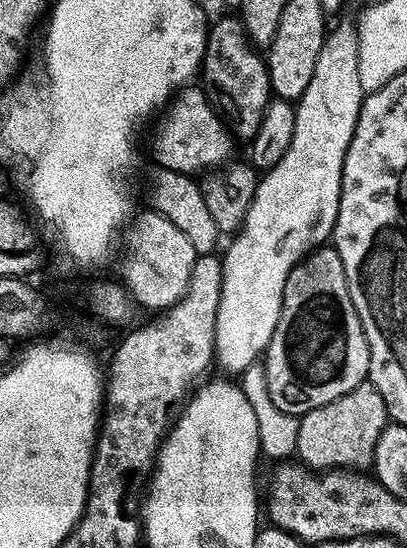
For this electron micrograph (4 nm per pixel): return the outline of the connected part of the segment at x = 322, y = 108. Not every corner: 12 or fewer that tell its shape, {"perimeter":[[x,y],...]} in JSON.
{"perimeter":[[325,35],[285,155],[223,254],[215,362],[265,353],[285,281],[330,241],[363,101]]}

